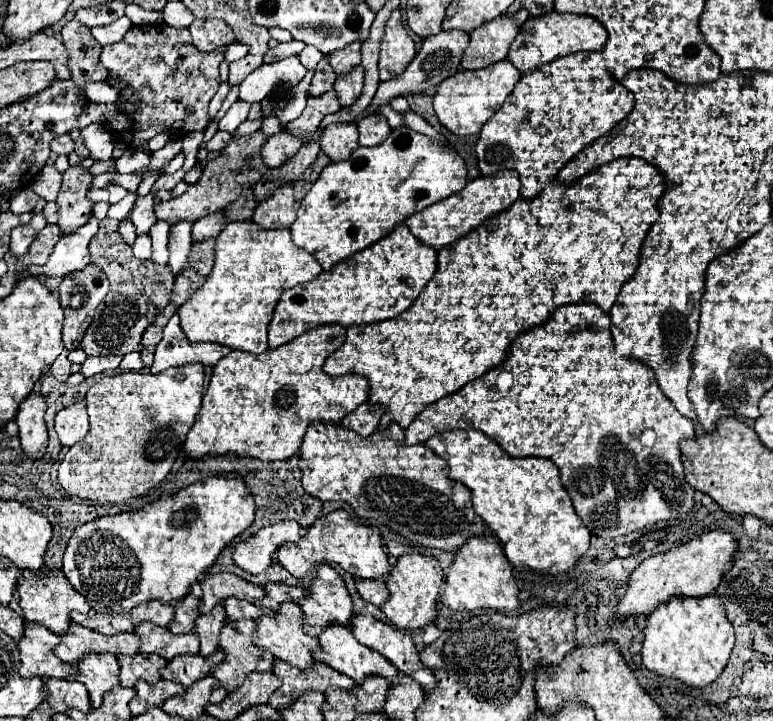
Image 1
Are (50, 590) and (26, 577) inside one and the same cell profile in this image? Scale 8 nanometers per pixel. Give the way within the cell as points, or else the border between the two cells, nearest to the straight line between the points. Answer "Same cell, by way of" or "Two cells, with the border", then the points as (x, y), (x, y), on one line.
Same cell, by way of (39, 586)

